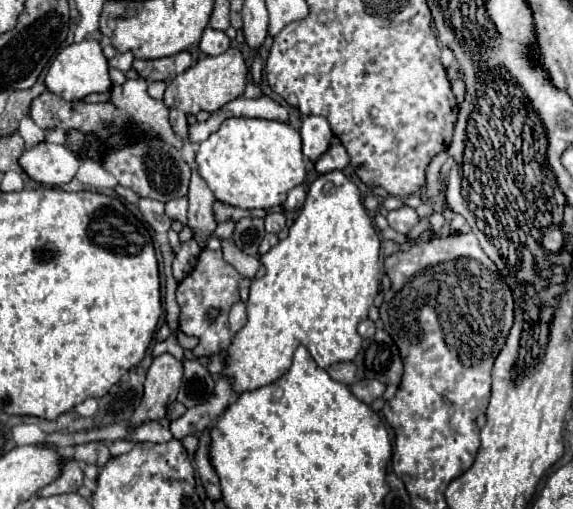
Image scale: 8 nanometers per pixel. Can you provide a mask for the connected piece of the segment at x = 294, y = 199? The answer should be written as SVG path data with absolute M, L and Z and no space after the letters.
M295 186L295 188L287 194L287 200L285 200L283 208L285 208L287 212L297 212L297 210L303 206L303 202L305 202L305 190L303 190L303 186Z

